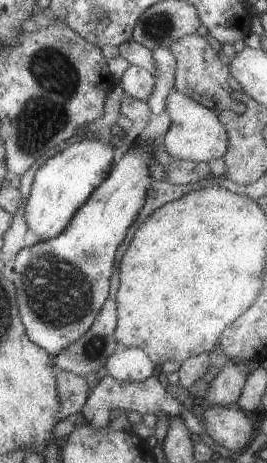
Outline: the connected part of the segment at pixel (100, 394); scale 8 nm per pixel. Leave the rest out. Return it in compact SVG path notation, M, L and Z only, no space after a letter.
M108 374L99 380L99 383L94 387L86 406L83 408L83 416L96 427L102 430L108 428L108 424L114 416L124 410L132 410L143 414L156 414L162 412L168 414L169 417L180 416L181 404L168 394L166 384L159 374L154 374L145 381L119 381L112 375Z

